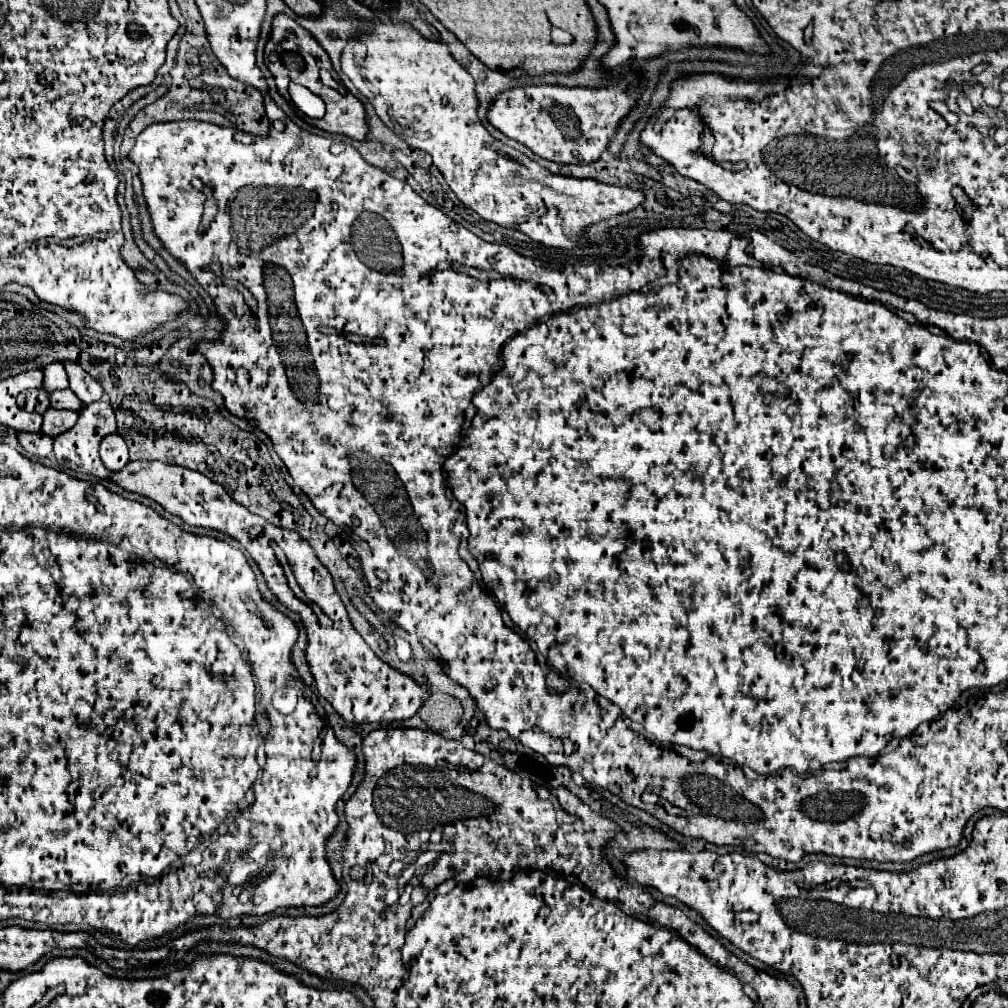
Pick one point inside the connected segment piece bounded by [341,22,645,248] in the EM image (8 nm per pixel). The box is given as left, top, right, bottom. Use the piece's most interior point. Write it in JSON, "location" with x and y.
{"location":[419,90]}

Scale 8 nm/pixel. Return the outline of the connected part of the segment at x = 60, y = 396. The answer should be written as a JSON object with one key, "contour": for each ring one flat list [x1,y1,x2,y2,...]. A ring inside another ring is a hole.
{"contour":[[61,390,61,392,53,392,51,394,51,406,53,408,69,408,69,410,79,410,81,408,81,402,79,398,75,396,75,392,71,390]]}

